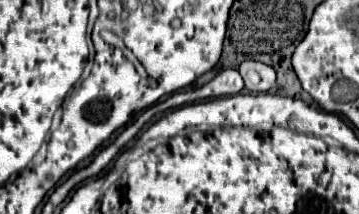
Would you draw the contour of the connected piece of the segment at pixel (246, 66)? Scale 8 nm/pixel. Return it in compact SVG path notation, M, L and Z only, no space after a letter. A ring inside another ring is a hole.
M245 60L239 66L239 72L245 80L245 88L249 92L267 92L275 84L275 70L263 62Z

